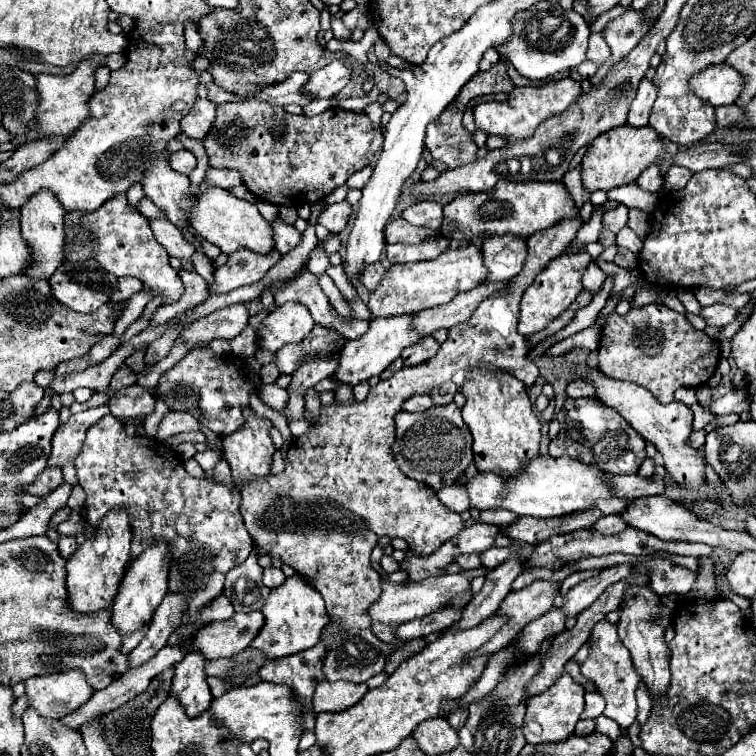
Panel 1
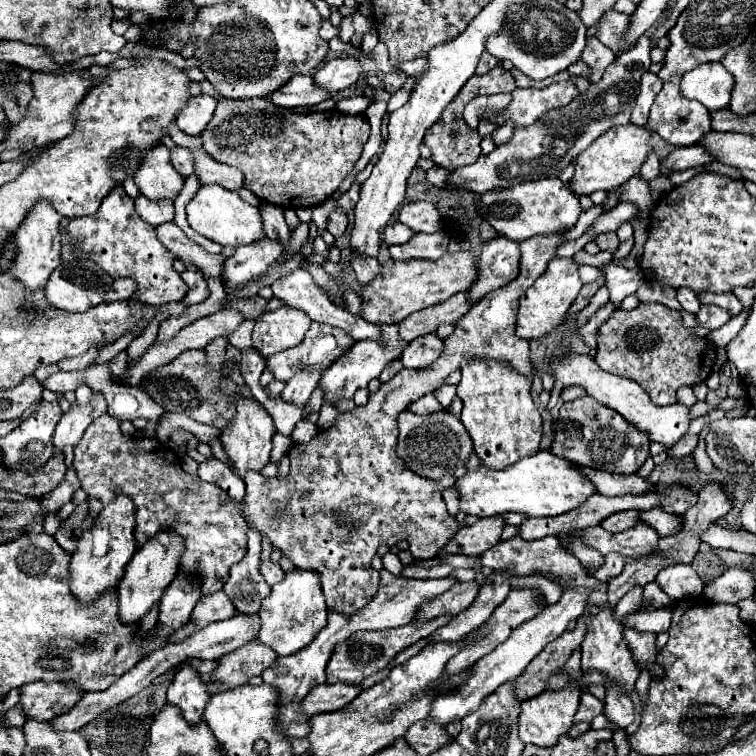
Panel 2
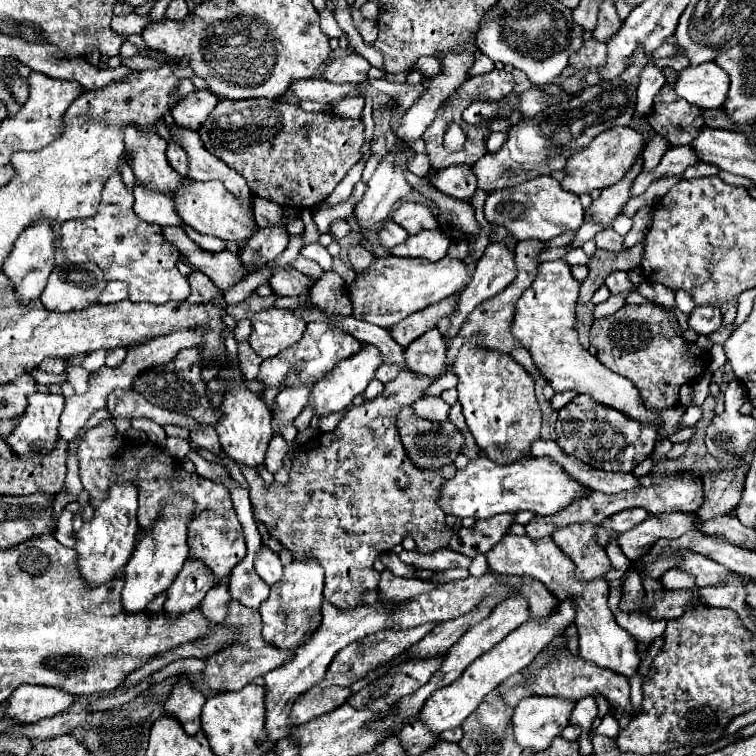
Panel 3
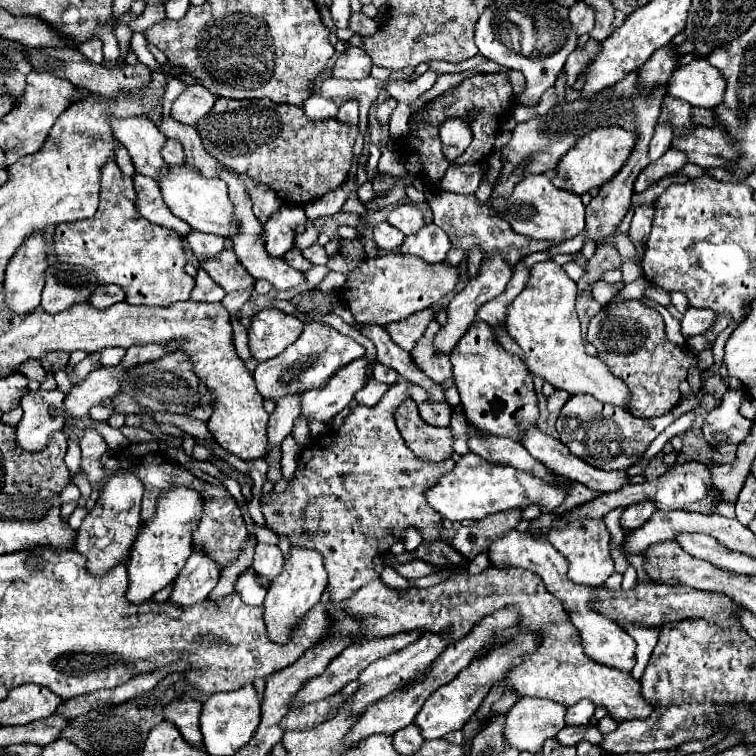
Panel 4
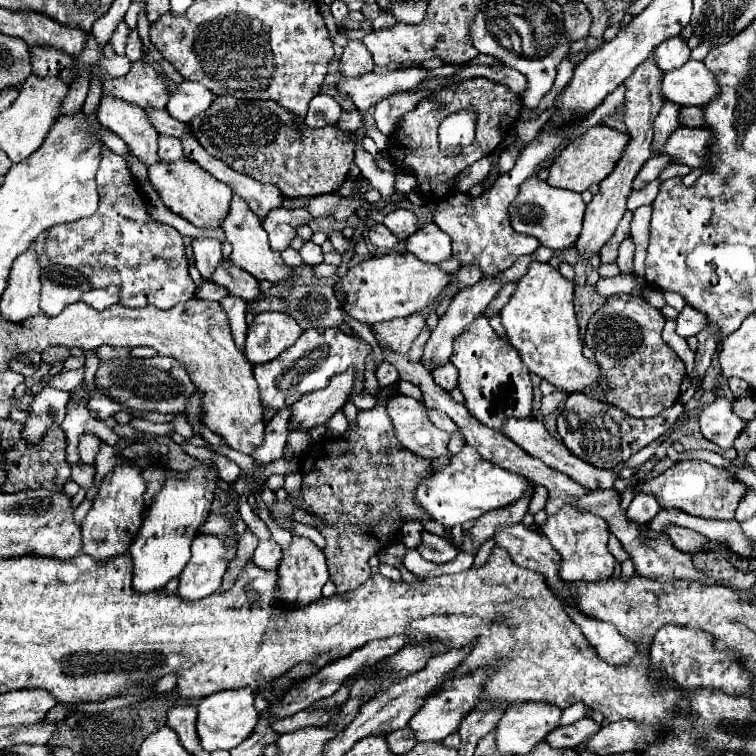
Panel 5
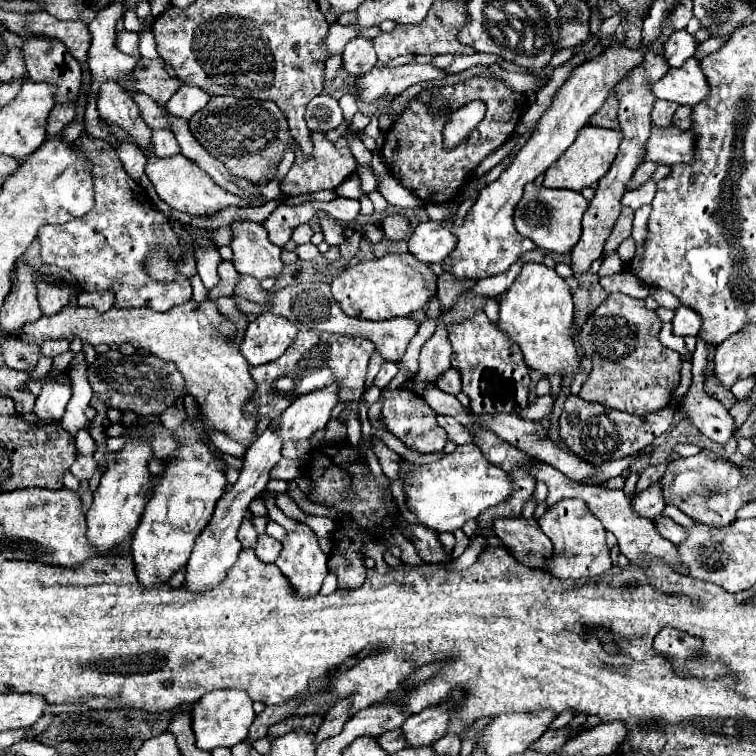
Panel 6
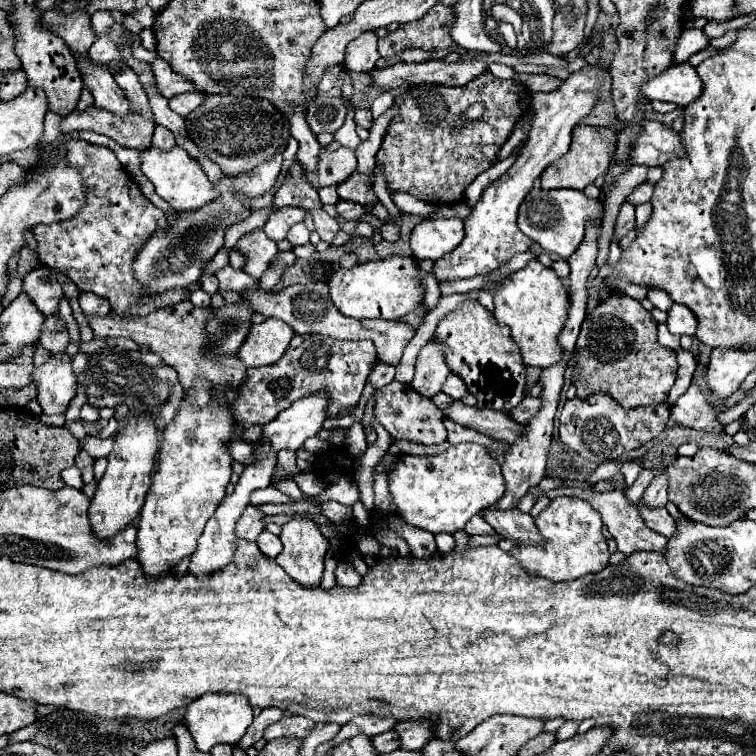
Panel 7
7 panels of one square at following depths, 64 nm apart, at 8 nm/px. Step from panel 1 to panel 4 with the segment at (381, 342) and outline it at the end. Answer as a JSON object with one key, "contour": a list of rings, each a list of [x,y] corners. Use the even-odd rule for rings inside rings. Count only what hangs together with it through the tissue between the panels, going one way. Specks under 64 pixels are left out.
{"contour":[[[362,356],[346,364],[342,370],[338,370],[324,388],[304,392],[300,398],[302,400],[300,418],[306,418],[308,422],[314,420],[330,422],[338,412],[342,412],[348,406],[354,394],[364,386],[364,374],[368,362],[370,360]]]}

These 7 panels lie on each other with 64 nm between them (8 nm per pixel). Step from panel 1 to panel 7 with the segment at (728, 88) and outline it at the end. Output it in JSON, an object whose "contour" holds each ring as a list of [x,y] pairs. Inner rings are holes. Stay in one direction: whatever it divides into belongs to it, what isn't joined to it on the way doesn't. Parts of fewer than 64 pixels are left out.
{"contour":[[[684,62],[670,66],[656,78],[650,78],[648,82],[644,82],[644,86],[640,86],[640,90],[650,102],[664,100],[678,106],[686,106],[700,96],[702,82],[696,70],[688,62]]]}

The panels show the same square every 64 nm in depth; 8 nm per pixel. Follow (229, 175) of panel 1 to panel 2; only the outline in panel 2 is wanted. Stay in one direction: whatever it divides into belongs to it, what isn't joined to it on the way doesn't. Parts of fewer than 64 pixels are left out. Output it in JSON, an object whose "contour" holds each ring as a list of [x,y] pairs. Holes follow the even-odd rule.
{"contour":[[[190,148],[190,152],[194,158],[194,174],[198,176],[200,184],[220,184],[232,192],[244,188],[244,176],[240,170],[208,158],[208,154],[204,154],[204,148]]]}

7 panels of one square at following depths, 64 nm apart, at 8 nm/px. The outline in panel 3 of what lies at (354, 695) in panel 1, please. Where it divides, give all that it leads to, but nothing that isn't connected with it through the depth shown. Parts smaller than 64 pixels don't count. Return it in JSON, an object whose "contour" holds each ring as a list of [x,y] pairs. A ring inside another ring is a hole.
{"contour":[[[332,686],[328,690],[318,690],[318,688],[308,690],[292,706],[292,718],[290,718],[292,726],[306,724],[312,718],[318,718],[322,714],[336,710],[346,702],[350,694],[352,694],[350,688],[340,688],[340,686]]]}

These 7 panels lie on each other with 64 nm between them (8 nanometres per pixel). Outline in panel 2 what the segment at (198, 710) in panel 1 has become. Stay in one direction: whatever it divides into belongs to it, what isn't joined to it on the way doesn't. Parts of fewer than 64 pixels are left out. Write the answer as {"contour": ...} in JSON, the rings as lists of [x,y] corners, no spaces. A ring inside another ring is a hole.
{"contour":[[[180,664],[176,678],[172,686],[168,688],[168,704],[178,706],[182,710],[182,716],[188,724],[196,726],[202,720],[204,706],[208,702],[210,694],[200,680],[198,672],[192,670],[188,664]]]}

